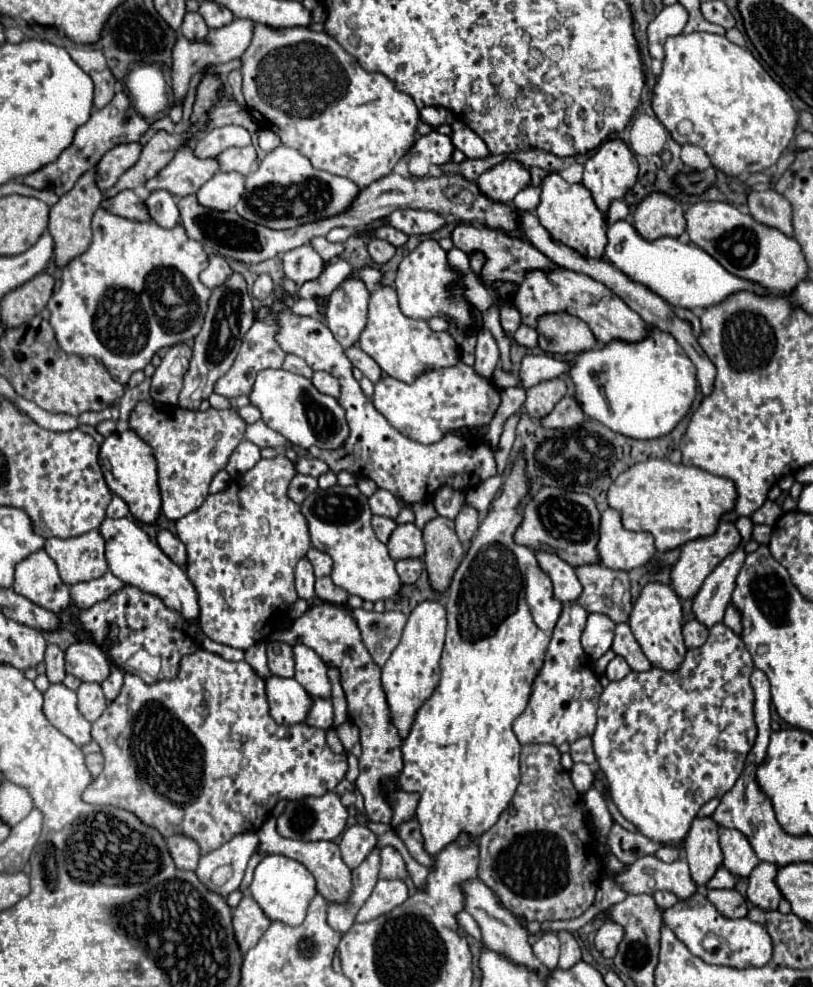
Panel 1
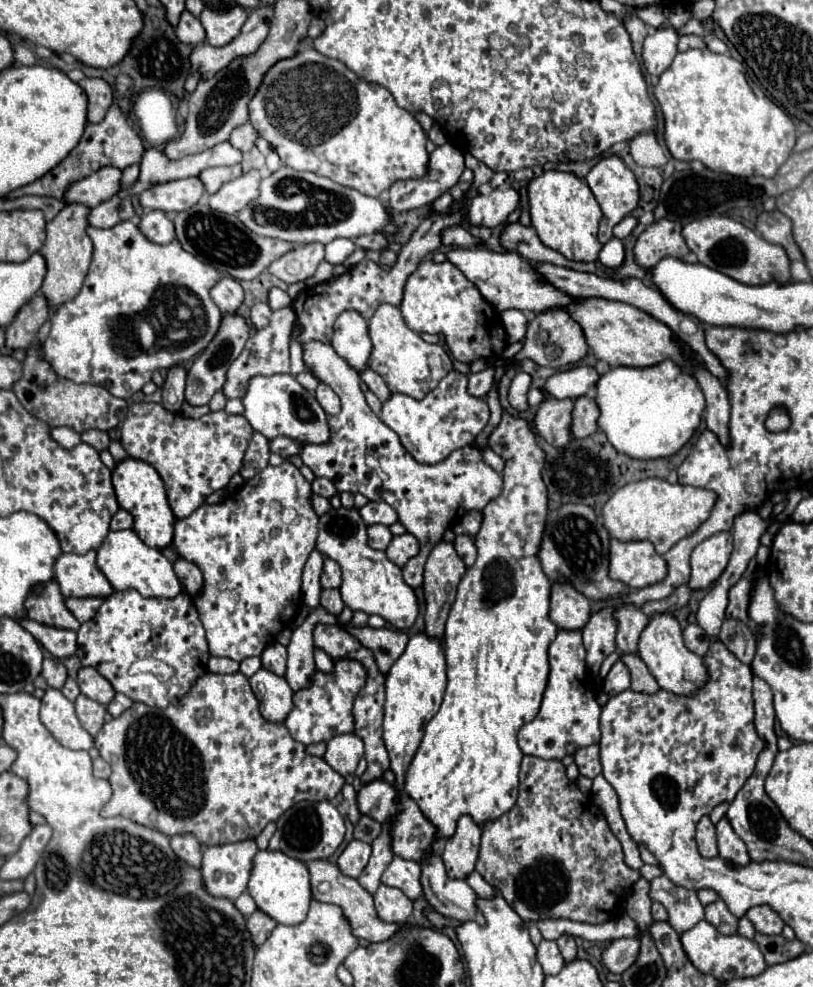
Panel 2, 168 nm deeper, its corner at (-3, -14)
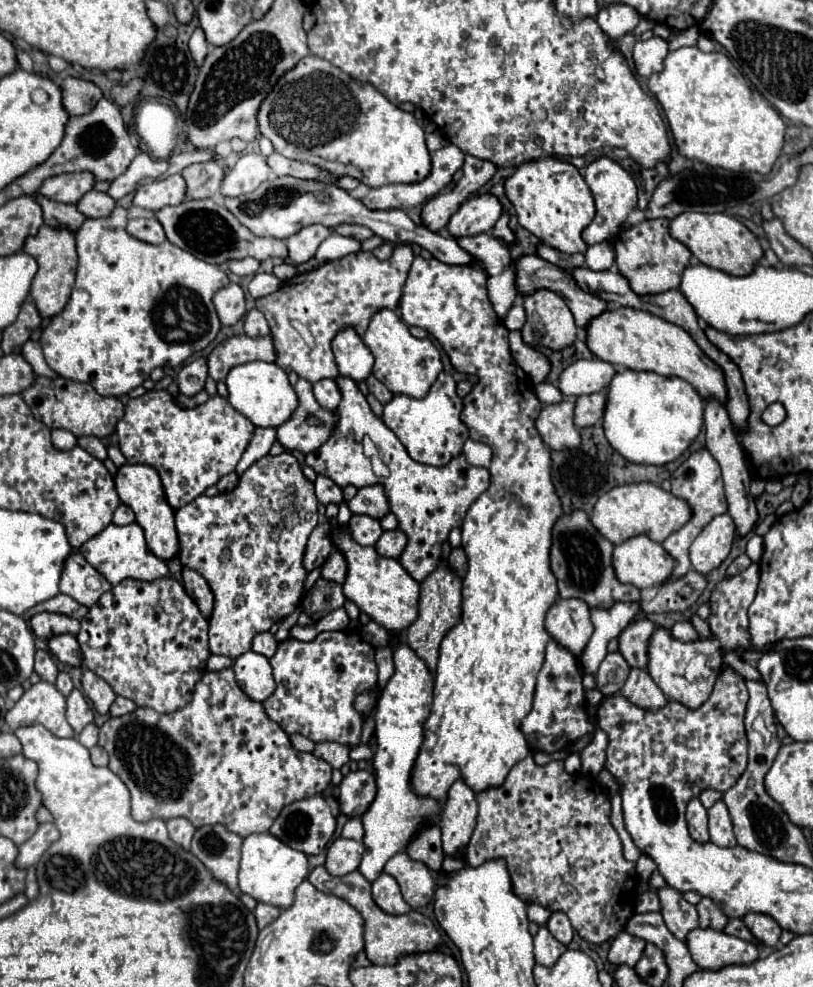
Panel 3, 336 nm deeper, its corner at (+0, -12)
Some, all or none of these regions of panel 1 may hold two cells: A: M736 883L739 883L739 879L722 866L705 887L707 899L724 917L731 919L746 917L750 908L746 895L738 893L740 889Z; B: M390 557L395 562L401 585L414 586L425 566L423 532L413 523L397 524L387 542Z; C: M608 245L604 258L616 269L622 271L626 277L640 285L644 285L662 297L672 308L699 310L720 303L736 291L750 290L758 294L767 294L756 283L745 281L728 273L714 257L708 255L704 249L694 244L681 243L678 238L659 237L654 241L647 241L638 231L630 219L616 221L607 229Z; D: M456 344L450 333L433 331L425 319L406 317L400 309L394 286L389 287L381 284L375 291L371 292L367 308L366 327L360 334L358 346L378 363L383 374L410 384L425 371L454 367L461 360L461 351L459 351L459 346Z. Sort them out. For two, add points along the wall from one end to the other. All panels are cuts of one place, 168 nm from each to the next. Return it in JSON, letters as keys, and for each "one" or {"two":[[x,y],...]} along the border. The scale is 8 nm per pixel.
{"A":{"two":[[737,888],[721,888],[705,889]]},"B":{"two":[[422,559],[401,558],[395,562]]},"C":"one","D":"one"}

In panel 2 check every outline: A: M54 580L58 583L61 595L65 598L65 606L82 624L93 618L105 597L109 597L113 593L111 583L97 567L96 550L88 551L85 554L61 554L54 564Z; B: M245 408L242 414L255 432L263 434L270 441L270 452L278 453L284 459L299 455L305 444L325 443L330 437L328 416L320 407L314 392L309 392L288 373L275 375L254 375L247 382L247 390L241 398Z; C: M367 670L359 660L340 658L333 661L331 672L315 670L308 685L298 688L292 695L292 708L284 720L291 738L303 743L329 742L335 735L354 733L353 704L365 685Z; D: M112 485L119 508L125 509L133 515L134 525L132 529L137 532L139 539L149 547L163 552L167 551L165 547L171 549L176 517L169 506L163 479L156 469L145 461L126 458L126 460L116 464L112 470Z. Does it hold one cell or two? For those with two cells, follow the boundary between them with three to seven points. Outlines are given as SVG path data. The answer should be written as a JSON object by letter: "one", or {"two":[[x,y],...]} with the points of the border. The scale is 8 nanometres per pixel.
{"A":{"two":[[65,598],[69,596],[79,598],[98,596],[103,600]]},"B":{"two":[[270,441],[275,436],[288,436],[295,438],[302,445]]},"C":"one","D":"one"}

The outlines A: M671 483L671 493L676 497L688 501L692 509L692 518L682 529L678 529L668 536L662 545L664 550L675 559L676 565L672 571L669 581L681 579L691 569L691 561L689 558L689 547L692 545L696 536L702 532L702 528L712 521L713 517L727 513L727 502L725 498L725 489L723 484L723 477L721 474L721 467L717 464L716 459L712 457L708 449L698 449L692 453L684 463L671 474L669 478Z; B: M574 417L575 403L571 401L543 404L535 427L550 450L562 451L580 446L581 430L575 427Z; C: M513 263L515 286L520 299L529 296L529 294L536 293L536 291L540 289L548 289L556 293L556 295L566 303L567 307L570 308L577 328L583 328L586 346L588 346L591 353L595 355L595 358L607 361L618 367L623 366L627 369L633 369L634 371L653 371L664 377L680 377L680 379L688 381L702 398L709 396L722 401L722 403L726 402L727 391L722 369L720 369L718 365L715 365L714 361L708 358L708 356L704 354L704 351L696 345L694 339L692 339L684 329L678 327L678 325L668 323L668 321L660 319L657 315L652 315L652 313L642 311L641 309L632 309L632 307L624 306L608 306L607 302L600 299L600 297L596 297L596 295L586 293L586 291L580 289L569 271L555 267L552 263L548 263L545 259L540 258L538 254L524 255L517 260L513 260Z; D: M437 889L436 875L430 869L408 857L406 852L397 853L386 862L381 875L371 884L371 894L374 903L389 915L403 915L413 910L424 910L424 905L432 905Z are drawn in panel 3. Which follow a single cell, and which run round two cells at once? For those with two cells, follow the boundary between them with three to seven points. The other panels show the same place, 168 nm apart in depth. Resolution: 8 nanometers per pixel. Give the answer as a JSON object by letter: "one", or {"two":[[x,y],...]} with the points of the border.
{"A":"one","B":"one","C":{"two":[[609,306],[594,316],[584,328]]},"D":{"two":[[383,872],[389,874],[397,882],[403,898],[412,910]]}}

